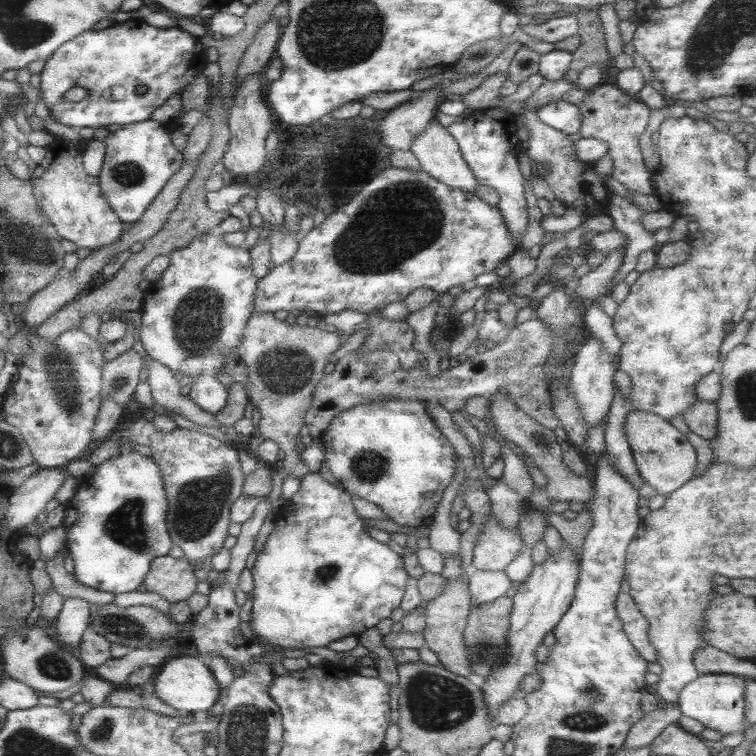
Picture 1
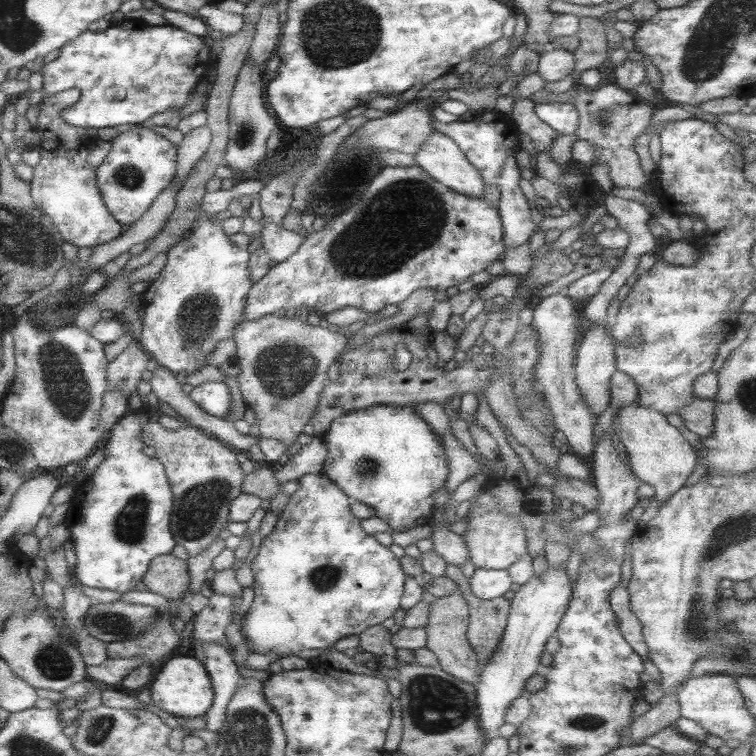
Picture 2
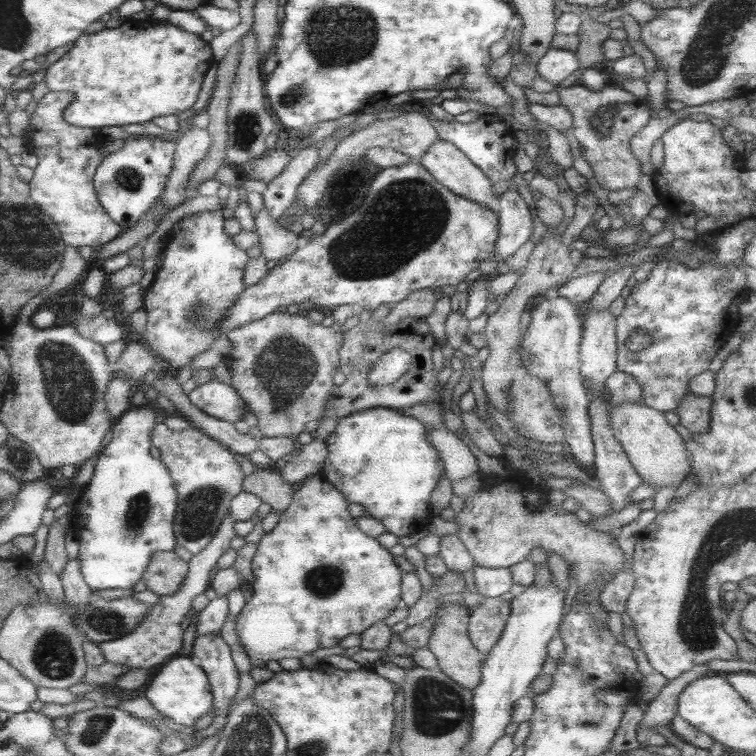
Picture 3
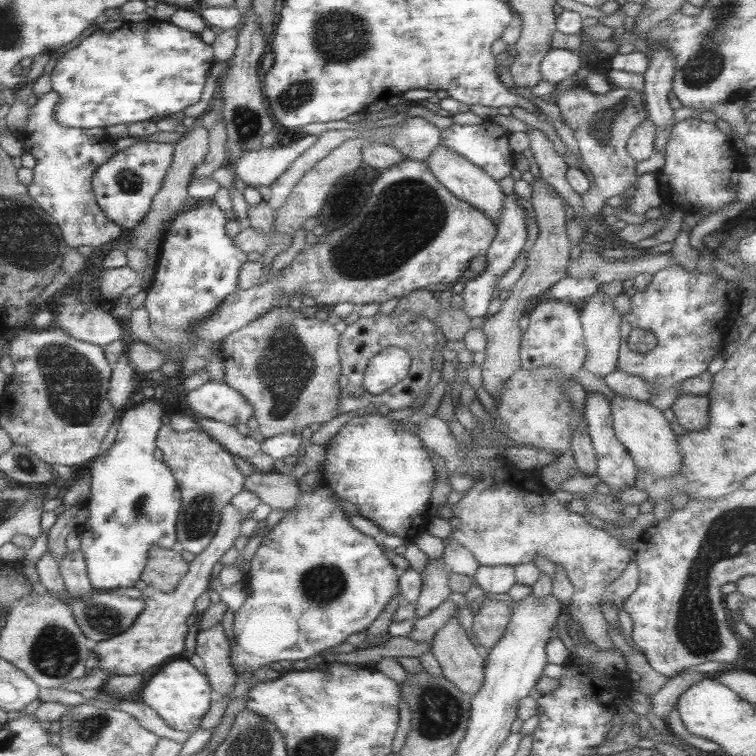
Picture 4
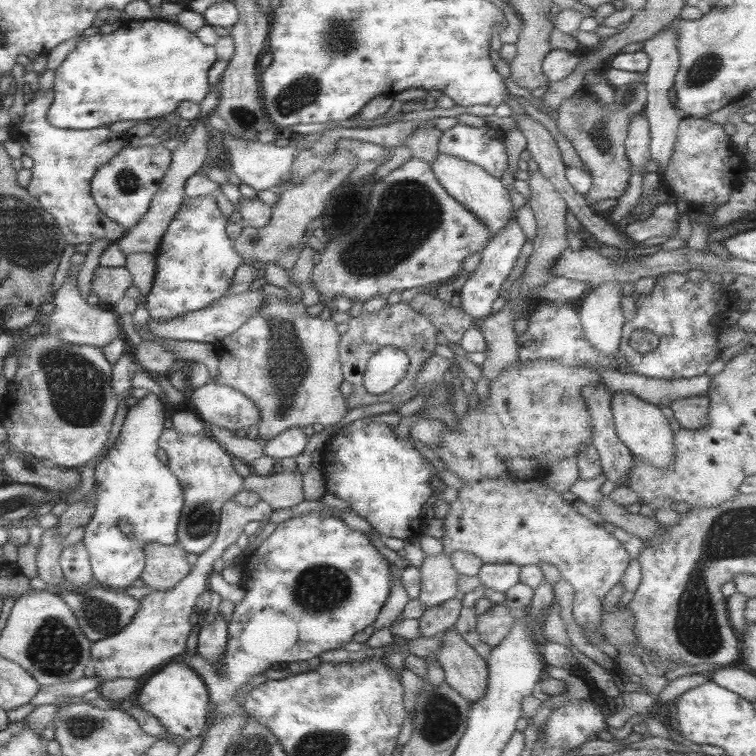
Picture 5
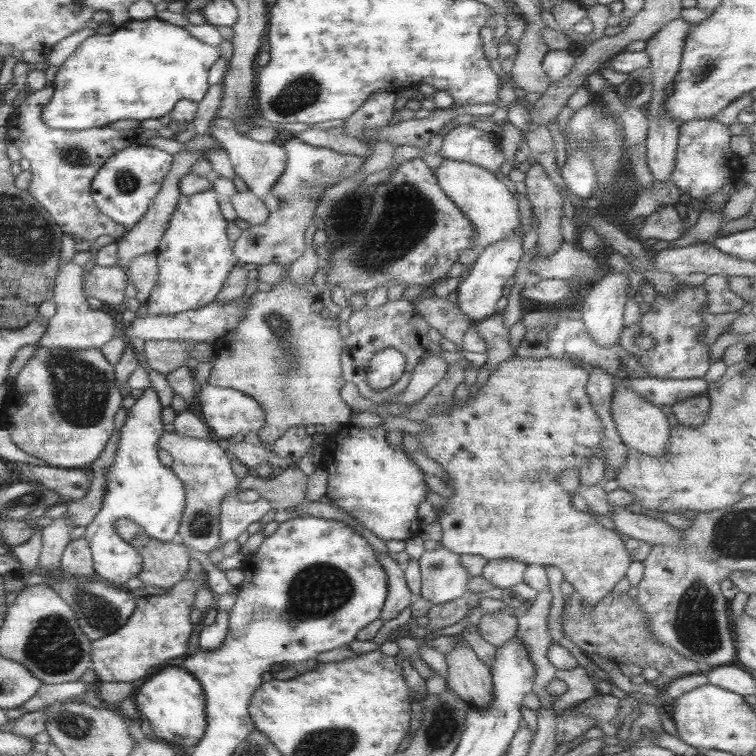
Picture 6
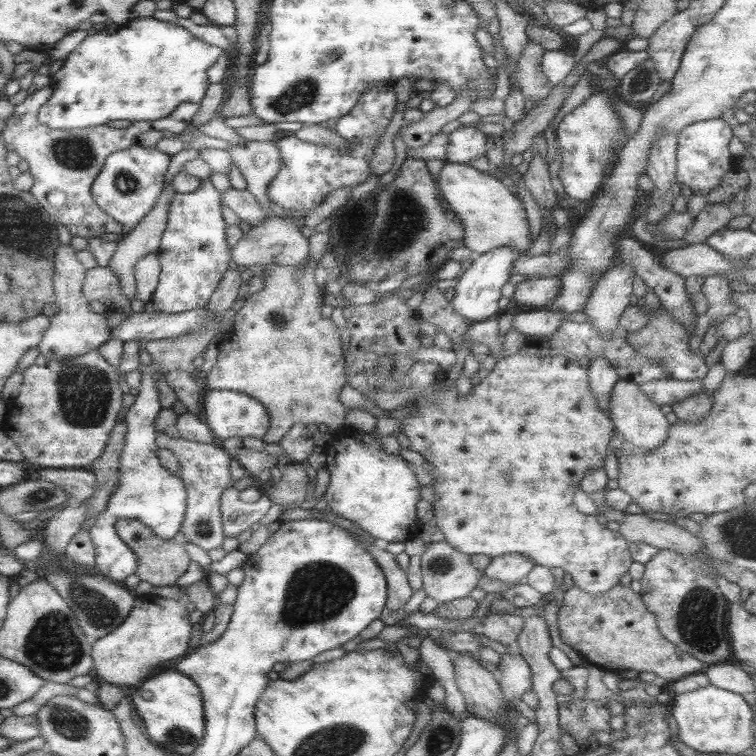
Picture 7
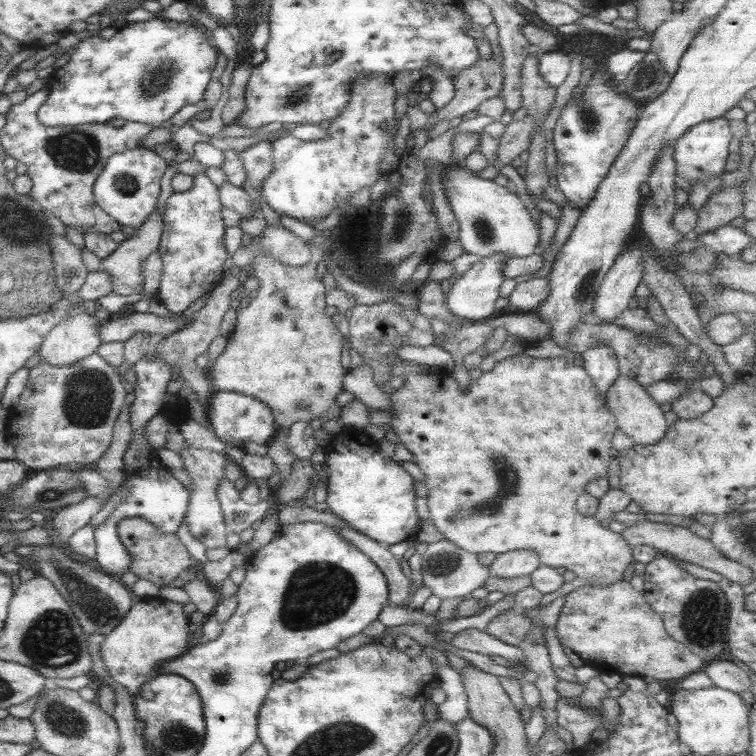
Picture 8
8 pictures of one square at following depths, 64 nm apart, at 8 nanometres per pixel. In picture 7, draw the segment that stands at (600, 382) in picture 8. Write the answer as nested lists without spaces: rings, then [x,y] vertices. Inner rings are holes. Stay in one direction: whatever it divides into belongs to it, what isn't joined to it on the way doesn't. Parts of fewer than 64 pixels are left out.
[[[594,357],[594,361],[586,363],[585,366],[590,382],[590,392],[596,397],[598,408],[609,416],[608,404],[612,387],[620,380],[618,372],[606,361],[606,357]]]

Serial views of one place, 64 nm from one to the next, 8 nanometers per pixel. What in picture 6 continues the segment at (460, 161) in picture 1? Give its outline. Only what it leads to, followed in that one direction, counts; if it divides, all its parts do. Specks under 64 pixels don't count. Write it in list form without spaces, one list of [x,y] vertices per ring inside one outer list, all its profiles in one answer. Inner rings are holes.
[[[442,159],[442,162],[436,167],[435,175],[437,176],[437,181],[439,182],[440,188],[444,191],[444,194],[452,201],[455,202],[455,205],[458,205],[458,208],[468,217],[468,220],[471,222],[471,225],[474,226],[475,231],[477,232],[475,234],[475,243],[473,244],[473,247],[483,248],[485,249],[487,246],[490,246],[493,242],[501,241],[504,237],[507,237],[508,235],[511,235],[512,233],[516,233],[517,235],[520,235],[521,237],[524,236],[524,231],[520,228],[520,213],[519,213],[519,204],[517,201],[517,197],[514,197],[512,195],[512,192],[508,190],[508,187],[500,181],[500,176],[491,173],[488,170],[484,170],[481,166],[476,166],[473,164],[470,164],[469,162],[460,162],[450,159]]]

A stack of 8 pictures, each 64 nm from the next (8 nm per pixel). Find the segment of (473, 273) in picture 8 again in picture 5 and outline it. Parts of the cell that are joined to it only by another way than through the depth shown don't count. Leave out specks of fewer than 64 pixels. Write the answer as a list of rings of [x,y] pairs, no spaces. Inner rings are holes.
[[[514,212],[514,219],[510,219],[507,222],[506,226],[502,227],[502,230],[499,230],[491,239],[490,242],[487,244],[487,247],[484,248],[484,250],[482,250],[481,252],[481,263],[478,265],[478,268],[472,272],[469,275],[468,280],[465,282],[464,286],[462,287],[462,289],[460,290],[460,298],[462,298],[462,307],[460,307],[464,312],[466,312],[466,314],[469,314],[476,322],[479,322],[481,320],[483,320],[484,318],[490,316],[490,314],[492,314],[492,303],[494,302],[494,300],[496,300],[496,298],[498,298],[500,295],[502,295],[502,291],[500,290],[500,286],[502,286],[502,284],[504,284],[504,281],[507,280],[508,275],[510,274],[510,272],[512,272],[514,265],[516,264],[516,260],[518,258],[518,254],[520,254],[520,250],[522,250],[522,246],[524,246],[524,244],[526,244],[527,241],[527,235],[526,232],[522,230],[522,227],[518,224],[518,221],[516,221],[515,218],[515,212]]]

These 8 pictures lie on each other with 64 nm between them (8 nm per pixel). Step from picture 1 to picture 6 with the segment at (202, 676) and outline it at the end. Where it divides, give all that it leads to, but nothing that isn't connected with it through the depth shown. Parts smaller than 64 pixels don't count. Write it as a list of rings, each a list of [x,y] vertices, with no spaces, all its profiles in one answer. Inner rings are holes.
[[[172,666],[165,668],[158,674],[152,676],[149,680],[141,685],[141,688],[136,692],[134,702],[138,712],[143,718],[146,718],[152,725],[153,732],[149,736],[156,739],[161,744],[168,743],[179,748],[180,753],[189,752],[194,748],[202,738],[206,730],[207,720],[205,713],[205,694],[202,690],[200,681],[182,666]]]

